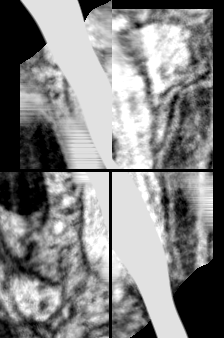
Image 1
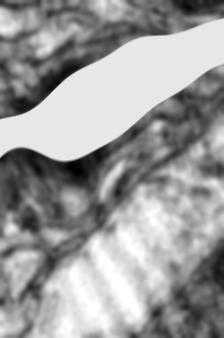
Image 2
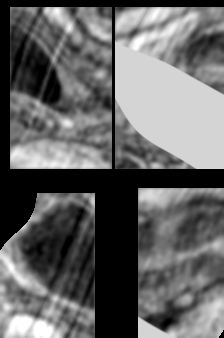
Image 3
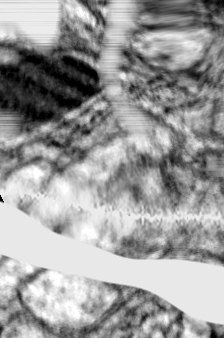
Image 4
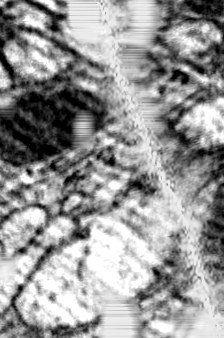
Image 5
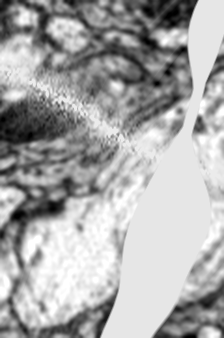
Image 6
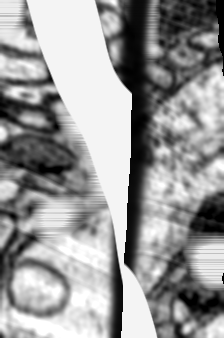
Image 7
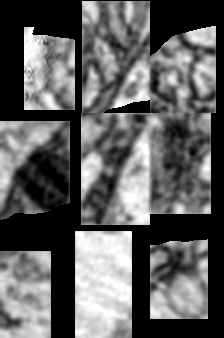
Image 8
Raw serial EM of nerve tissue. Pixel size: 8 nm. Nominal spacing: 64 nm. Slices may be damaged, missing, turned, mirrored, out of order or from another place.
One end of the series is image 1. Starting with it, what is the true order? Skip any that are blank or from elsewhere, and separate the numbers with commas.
1, 3, 4, 5, 6, 2, 8, 7

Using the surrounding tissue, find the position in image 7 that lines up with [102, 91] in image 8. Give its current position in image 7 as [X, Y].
[207, 50]

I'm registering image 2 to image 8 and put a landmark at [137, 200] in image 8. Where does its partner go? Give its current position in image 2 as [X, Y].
[132, 213]

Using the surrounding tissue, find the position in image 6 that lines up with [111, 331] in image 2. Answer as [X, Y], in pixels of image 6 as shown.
[95, 306]

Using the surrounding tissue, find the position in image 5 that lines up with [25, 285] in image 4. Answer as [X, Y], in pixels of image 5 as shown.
[19, 288]

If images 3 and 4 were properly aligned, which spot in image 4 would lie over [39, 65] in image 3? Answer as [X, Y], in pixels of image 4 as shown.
[75, 73]

